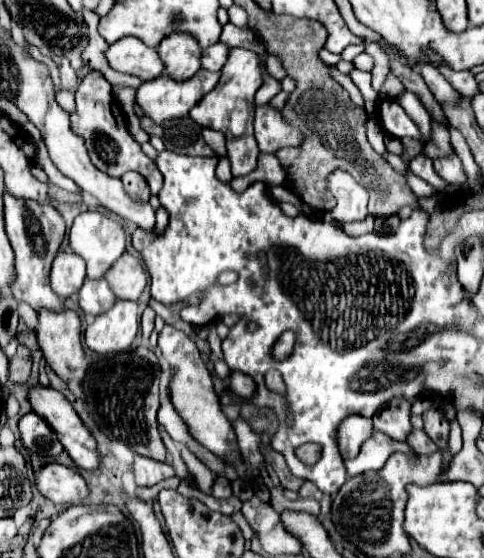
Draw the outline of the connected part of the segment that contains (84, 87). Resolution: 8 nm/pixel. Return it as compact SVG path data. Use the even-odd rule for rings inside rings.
M89 71L81 79L75 93L75 103L77 109L71 113L71 131L85 139L85 147L93 165L111 177L121 177L125 171L137 171L147 179L151 193L157 195L163 185L163 175L155 167L155 163L143 153L141 145L129 135L125 113L121 111L121 105L113 99L111 83L103 77L103 73Z

